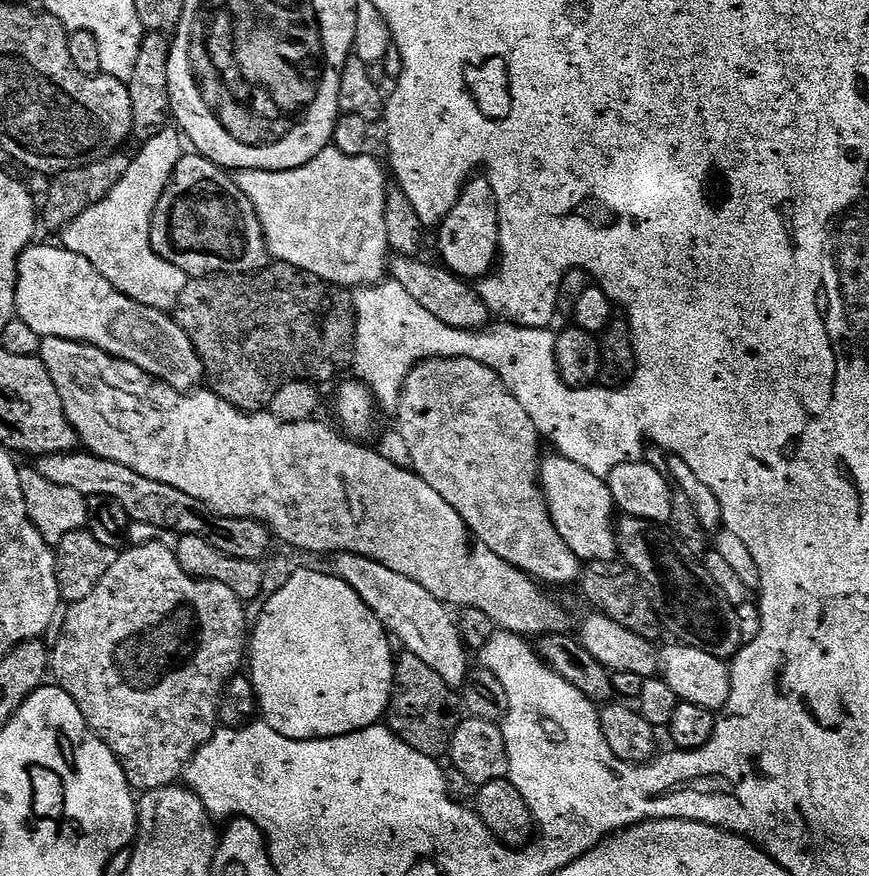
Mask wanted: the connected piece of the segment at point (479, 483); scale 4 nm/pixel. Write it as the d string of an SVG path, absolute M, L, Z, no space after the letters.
M470 358L422 360L408 369L394 416L400 419L398 431L410 449L412 471L438 490L454 510L458 510L479 543L490 546L498 558L510 562L510 566L522 570L541 585L575 585L579 581L582 562L574 550L562 542L562 534L558 534L550 518L548 504L538 483L538 457L542 445L540 431L534 422L530 422L530 414L522 410L518 398L506 390L494 370Z

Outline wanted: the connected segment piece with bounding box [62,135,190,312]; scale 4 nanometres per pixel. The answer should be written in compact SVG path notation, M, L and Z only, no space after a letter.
M176 136L150 137L144 149L132 156L132 164L122 182L118 182L102 202L90 206L86 214L74 218L74 222L70 222L62 232L63 247L89 260L113 288L134 298L134 302L142 302L142 306L163 312L175 309L190 279L178 270L178 266L157 254L152 245L152 215L158 206L158 198L162 198L172 171L186 152L181 137Z

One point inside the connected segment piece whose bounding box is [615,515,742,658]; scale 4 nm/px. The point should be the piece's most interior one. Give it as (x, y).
(684, 596)

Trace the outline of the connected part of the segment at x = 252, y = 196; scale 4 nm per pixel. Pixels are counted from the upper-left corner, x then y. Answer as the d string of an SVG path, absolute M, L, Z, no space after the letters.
M329 146L323 148L313 160L294 170L237 171L234 183L240 189L240 194L252 203L252 208L260 219L260 229L264 231L268 255L273 261L301 268L303 272L314 274L328 284L352 290L357 286L381 283L390 268L390 249L384 217L388 184L384 182L385 165L381 164L372 154L347 156L335 146Z

